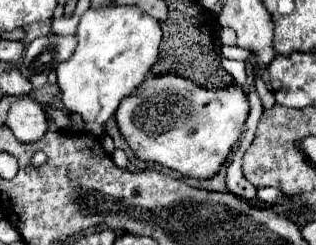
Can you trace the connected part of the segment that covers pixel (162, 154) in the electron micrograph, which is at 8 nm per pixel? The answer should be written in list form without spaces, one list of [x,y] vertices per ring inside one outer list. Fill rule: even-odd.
[[[164,73],[148,75],[130,97],[122,99],[116,121],[138,159],[160,163],[184,177],[210,179],[220,171],[232,145],[238,143],[248,111],[248,97],[238,83],[208,91],[180,75]]]

